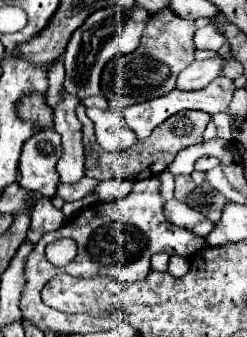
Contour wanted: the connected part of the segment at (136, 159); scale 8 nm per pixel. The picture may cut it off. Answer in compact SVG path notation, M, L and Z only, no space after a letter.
M77 105L75 115L83 123L83 149L85 149L85 155L99 155L97 157L97 169L95 167L85 169L85 175L93 177L97 181L113 179L113 177L137 181L137 179L147 179L147 177L155 177L155 175L163 173L167 169L167 165L175 159L177 151L181 151L181 149L185 149L189 145L201 143L203 131L205 131L207 123L211 121L211 115L205 115L203 111L181 111L181 113L173 115L171 119L167 119L165 123L161 123L147 139L135 141L135 145L131 149L125 149L123 153L107 153L107 151L101 151L101 147L95 143L93 123L91 123L91 119L85 119L87 115L85 115L83 105Z

